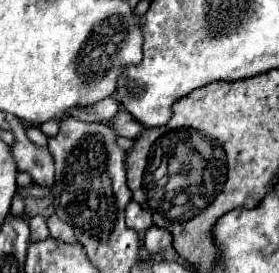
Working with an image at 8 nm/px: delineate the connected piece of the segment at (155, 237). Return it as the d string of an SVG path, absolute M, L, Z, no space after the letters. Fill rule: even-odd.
M150 227L146 231L144 237L144 249L148 255L156 255L158 251L164 251L166 247L172 245L172 235L166 229L158 229L158 227Z

